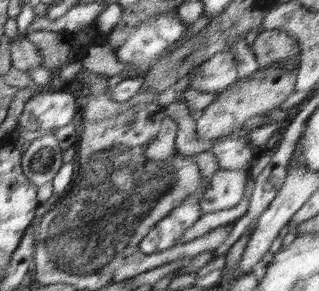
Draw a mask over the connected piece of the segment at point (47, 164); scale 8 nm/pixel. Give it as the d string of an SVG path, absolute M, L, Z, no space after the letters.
M43 135L27 146L22 156L22 171L35 184L49 182L61 168L62 150L55 135Z

